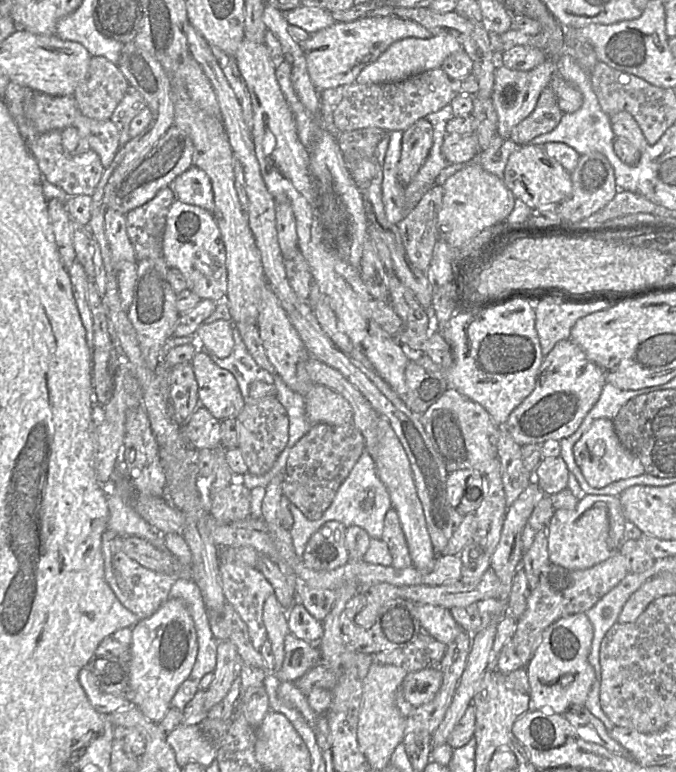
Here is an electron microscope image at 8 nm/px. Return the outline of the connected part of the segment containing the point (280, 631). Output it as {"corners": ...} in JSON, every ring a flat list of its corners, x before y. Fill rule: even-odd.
{"corners":[[271,595,265,600,263,622,272,646,276,670,283,666,285,637,290,633,287,612,288,610,279,603,275,595]]}

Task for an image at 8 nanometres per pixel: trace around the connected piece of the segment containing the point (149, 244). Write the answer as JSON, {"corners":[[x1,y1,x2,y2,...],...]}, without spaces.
{"corners":[[165,187,150,201,125,215,127,235,137,261,162,258,167,215,175,201,173,190]]}

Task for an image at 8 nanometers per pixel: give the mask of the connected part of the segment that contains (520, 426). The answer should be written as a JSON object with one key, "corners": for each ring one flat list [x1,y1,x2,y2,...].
{"corners":[[571,339,559,341,544,356,534,390,511,412,503,428,519,446,567,438,598,401,606,382,603,370,578,345]]}

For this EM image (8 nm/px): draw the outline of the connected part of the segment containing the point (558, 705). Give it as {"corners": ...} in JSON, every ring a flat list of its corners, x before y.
{"corners":[[586,613,559,619,548,626,532,658,525,666,529,681,531,710,551,710,562,715,573,706,584,706,595,682,595,671,588,661,593,627]]}

